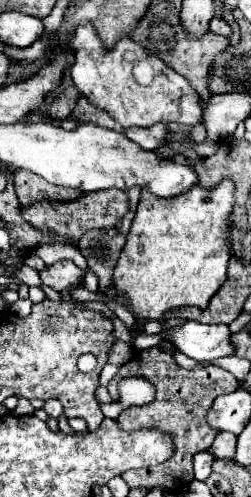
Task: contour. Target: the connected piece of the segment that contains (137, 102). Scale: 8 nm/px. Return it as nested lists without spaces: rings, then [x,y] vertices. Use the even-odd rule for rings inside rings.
[[[81,24],[71,32],[69,50],[73,50],[75,62],[69,68],[73,84],[77,90],[91,100],[91,104],[107,110],[123,128],[129,126],[149,126],[153,122],[179,122],[179,124],[197,124],[201,118],[201,104],[197,90],[189,84],[187,78],[177,74],[173,68],[165,66],[155,54],[149,54],[143,46],[135,44],[127,36],[121,36],[115,48],[105,48],[93,24]],[[139,62],[149,62],[153,68],[149,80],[137,80],[133,74]]]

